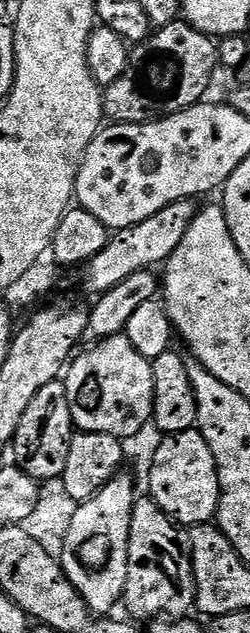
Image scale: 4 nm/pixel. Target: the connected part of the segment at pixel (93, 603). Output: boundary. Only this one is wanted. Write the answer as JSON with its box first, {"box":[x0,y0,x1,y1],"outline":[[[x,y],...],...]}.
{"box":[60,473,135,613],"outline":[[[119,473],[113,475],[108,481],[108,485],[104,485],[104,489],[97,491],[91,499],[85,499],[83,503],[77,504],[75,515],[72,517],[72,525],[69,526],[60,562],[72,586],[82,595],[83,601],[94,613],[113,612],[113,607],[119,606],[125,593],[126,578],[128,577],[128,537],[130,536],[130,522],[135,498],[133,477]]]}

